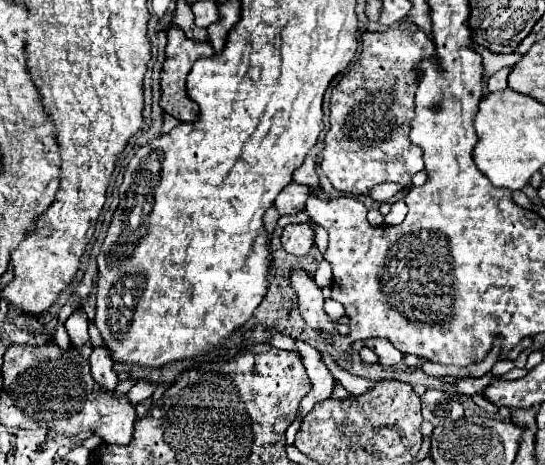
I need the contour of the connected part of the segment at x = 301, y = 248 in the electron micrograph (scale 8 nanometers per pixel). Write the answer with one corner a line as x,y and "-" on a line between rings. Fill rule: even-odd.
288,224
282,232
282,246
294,256
306,256
314,244
312,224

